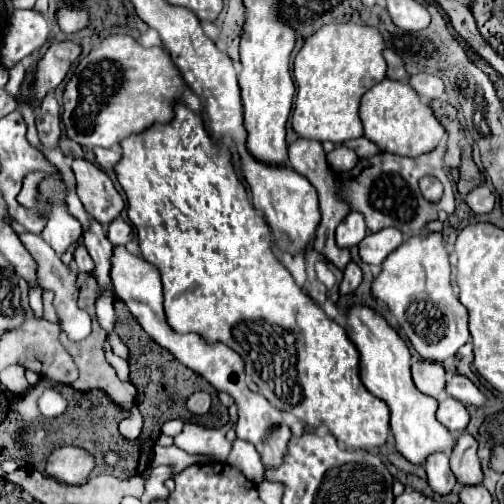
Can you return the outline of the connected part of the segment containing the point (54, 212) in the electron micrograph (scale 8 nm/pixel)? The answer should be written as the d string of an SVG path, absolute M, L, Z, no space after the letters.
M54 202L46 212L46 226L42 230L42 238L46 240L46 244L50 244L56 254L64 254L74 242L80 240L80 236L80 222L76 222L76 218L68 214L64 202Z

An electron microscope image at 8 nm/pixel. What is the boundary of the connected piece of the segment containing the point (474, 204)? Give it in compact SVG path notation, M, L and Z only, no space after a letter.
M484 184L484 186L478 186L474 188L468 196L466 196L466 204L476 212L476 214L488 214L494 210L494 204L496 204L496 196L490 192L490 188Z

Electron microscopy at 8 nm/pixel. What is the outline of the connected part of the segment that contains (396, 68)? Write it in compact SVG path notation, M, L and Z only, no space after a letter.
M384 50L384 58L386 58L386 62L388 62L388 78L408 82L410 74L406 72L402 58L400 58L396 52L392 52L392 50Z

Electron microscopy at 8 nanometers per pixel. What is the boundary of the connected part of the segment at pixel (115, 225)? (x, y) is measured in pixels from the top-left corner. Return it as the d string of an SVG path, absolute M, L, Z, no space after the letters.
M116 218L110 226L108 226L108 240L114 244L114 246L124 246L128 240L134 238L134 232L132 232L132 226L126 224L122 218Z

